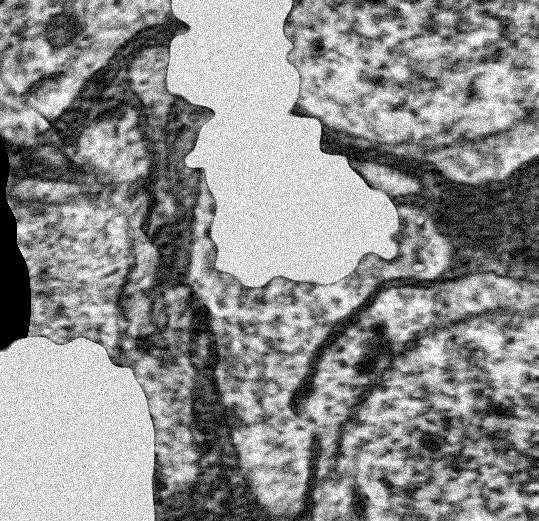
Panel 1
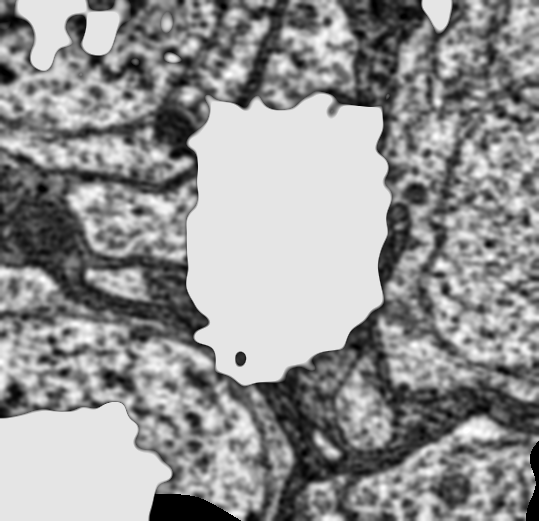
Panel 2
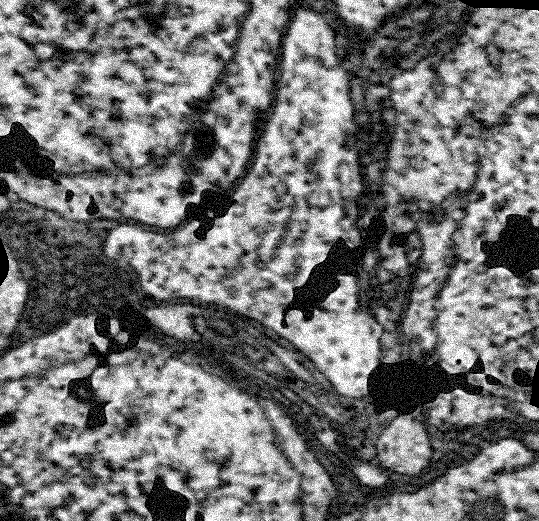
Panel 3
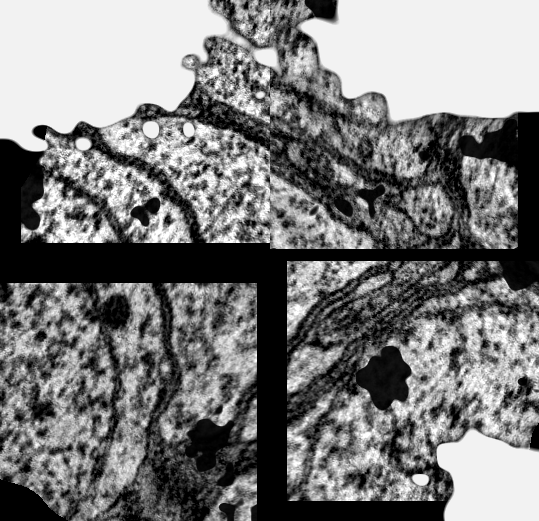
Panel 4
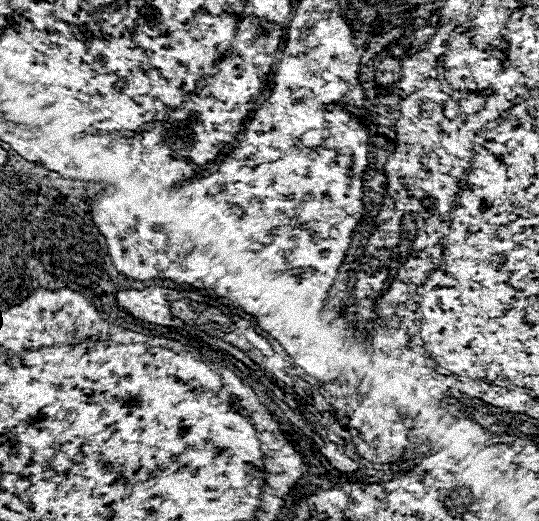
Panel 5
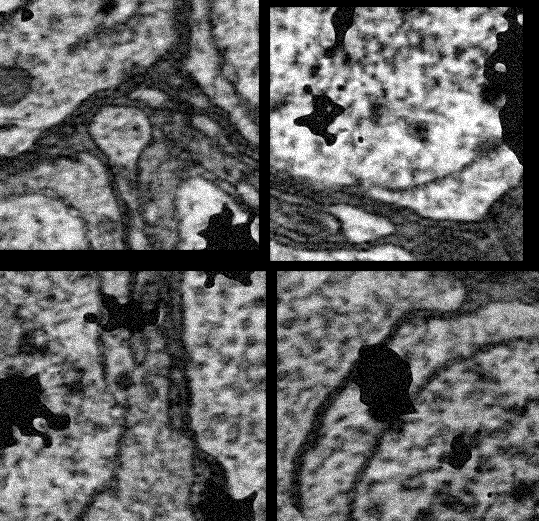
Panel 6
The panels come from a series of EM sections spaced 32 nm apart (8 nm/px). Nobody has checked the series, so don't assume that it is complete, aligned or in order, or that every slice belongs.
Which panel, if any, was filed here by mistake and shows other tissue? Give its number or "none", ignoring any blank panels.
none

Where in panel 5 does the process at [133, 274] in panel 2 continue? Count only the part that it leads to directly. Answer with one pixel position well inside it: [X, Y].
[153, 304]

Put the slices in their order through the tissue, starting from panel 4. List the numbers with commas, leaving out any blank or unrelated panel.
4, 6, 3, 1, 5, 2

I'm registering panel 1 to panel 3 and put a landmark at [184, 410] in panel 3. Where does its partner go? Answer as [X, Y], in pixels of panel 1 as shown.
[359, 95]

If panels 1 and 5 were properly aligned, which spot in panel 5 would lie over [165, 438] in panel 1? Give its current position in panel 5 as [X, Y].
[428, 107]

